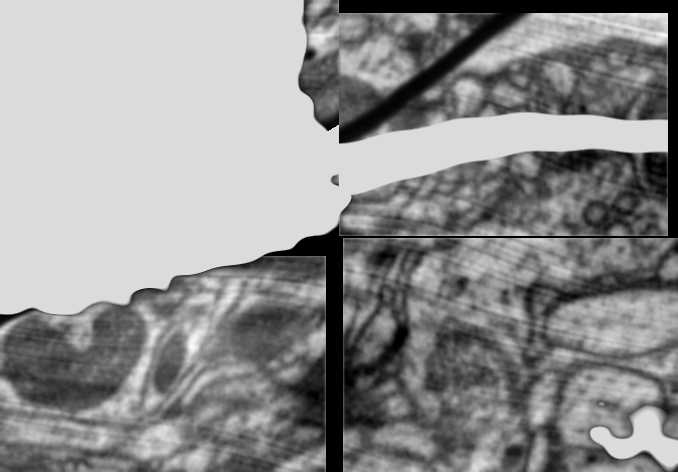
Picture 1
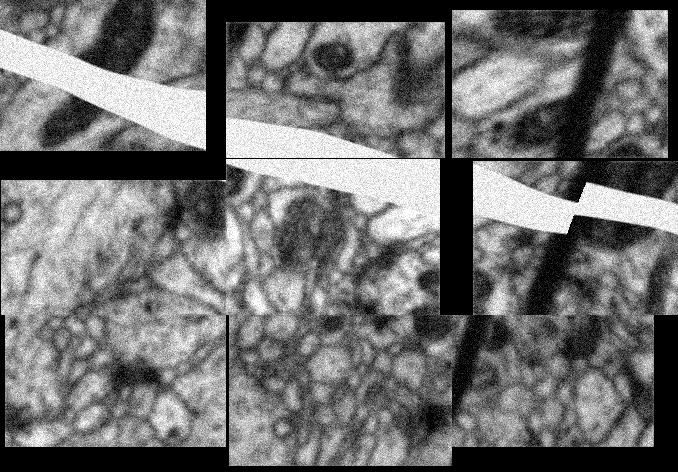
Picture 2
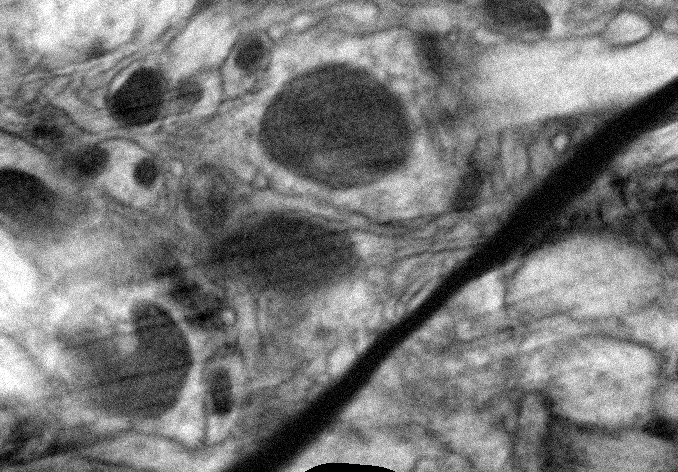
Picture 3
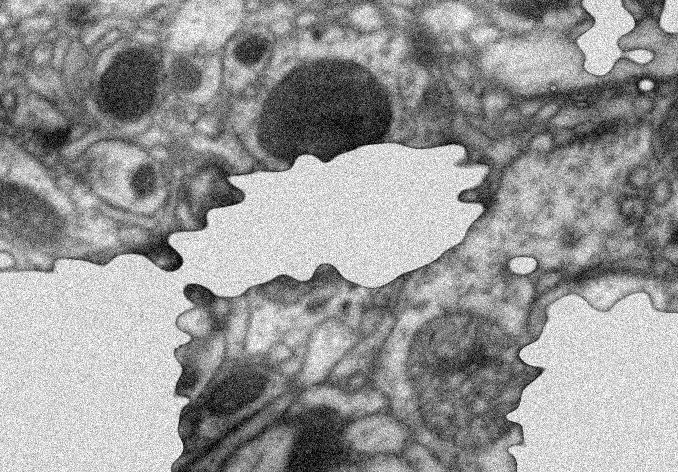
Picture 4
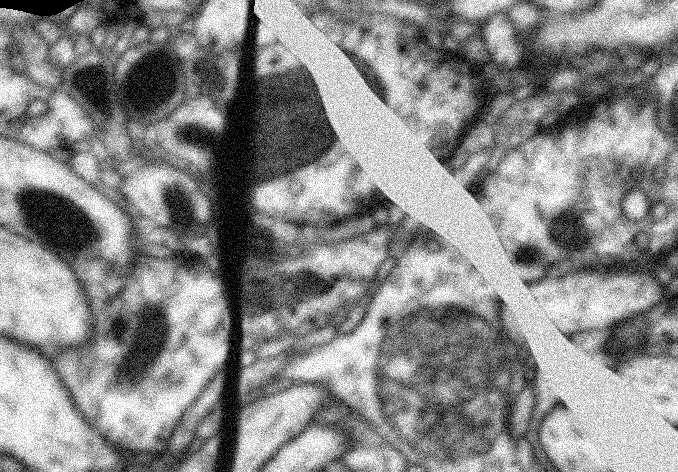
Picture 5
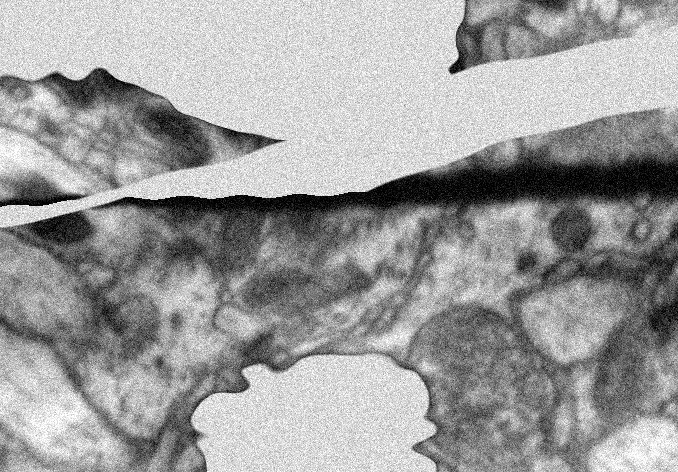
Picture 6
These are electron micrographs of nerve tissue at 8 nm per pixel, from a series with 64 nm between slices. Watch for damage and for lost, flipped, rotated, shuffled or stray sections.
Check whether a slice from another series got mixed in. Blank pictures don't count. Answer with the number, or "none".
2

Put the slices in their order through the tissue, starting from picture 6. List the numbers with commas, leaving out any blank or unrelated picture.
6, 5, 4, 3, 1

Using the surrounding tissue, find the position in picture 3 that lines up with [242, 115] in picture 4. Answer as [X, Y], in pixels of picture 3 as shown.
[242, 121]

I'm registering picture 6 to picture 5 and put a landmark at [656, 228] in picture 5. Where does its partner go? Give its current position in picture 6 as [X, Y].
[657, 218]

